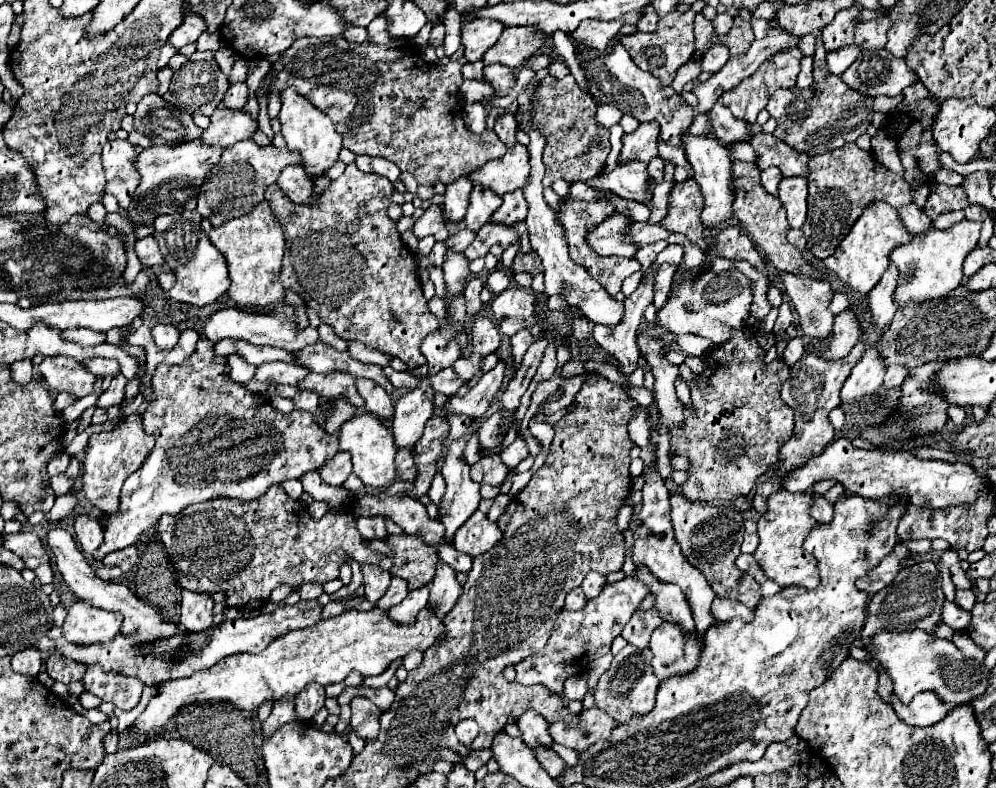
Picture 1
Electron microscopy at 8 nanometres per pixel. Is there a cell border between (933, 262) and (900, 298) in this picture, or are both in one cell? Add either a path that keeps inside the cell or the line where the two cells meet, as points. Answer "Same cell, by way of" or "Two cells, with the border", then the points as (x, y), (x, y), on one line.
Same cell, by way of (933, 264)

